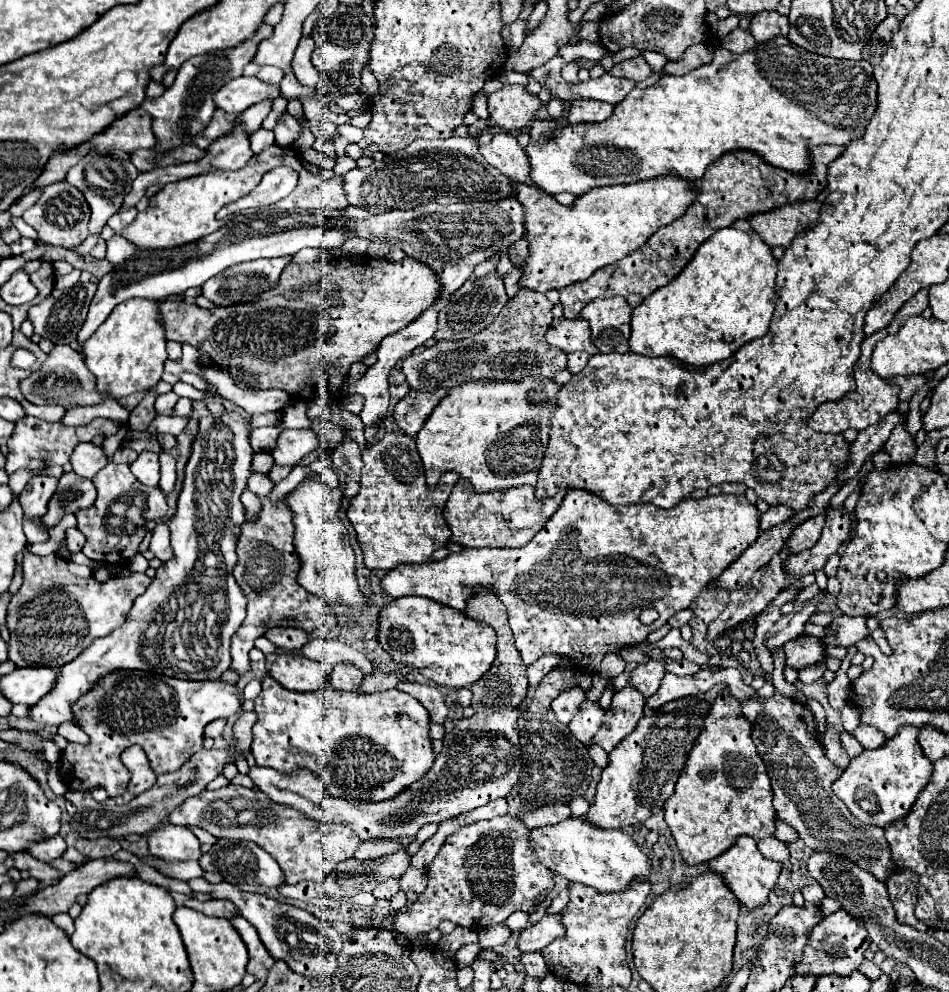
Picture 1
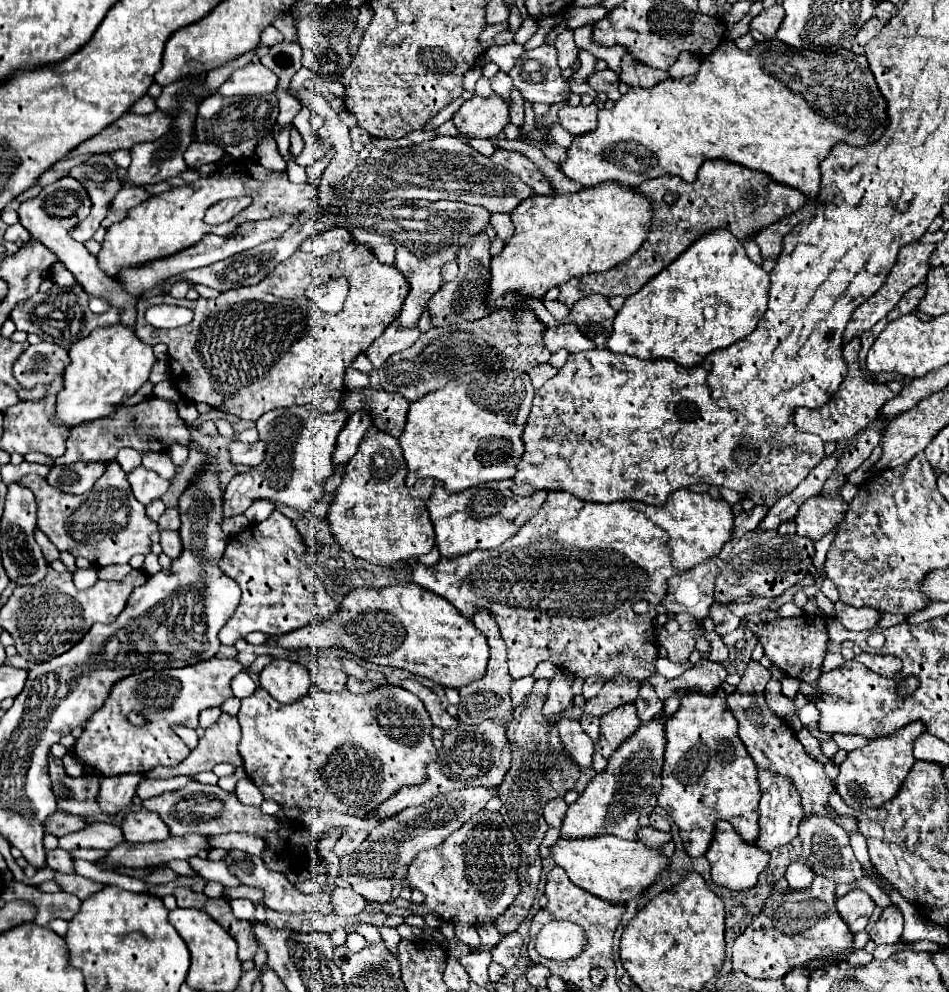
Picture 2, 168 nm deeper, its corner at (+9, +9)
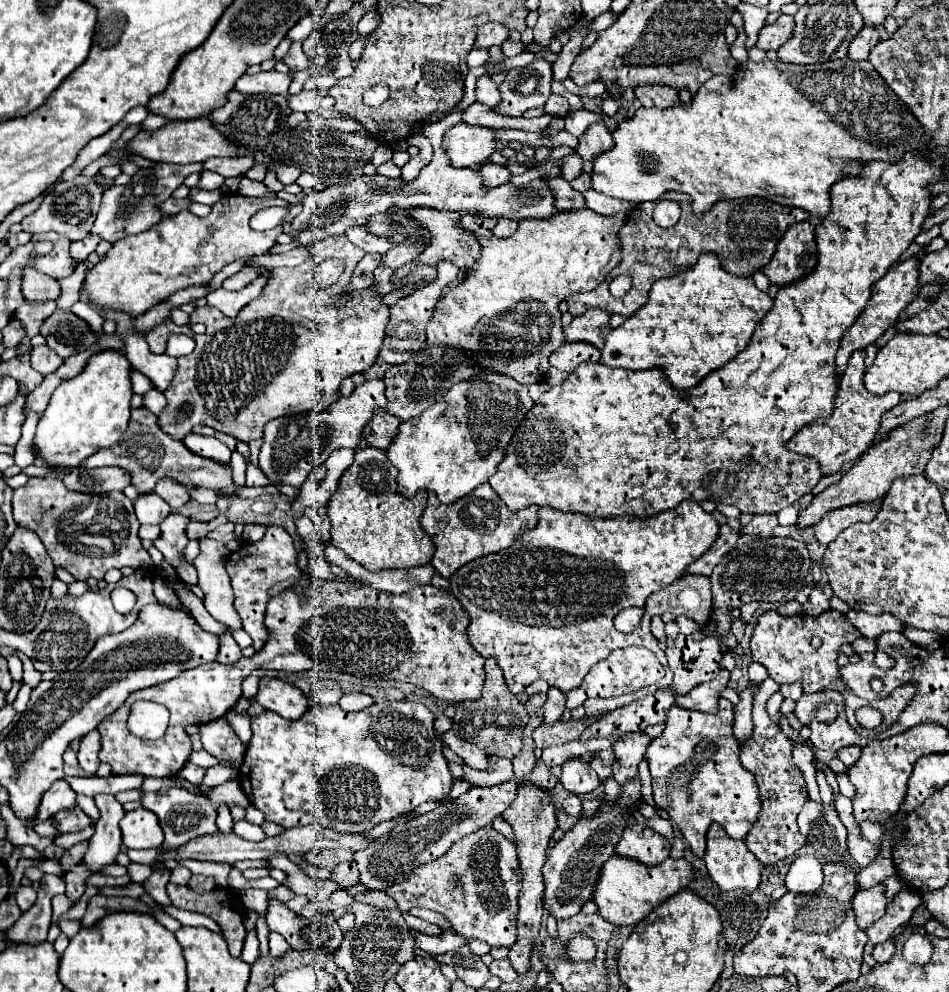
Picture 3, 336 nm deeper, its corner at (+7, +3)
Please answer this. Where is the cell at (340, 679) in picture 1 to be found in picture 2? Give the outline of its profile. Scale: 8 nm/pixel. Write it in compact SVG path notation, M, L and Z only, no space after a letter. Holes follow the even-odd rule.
M321 669L319 675L313 677L313 685L319 691L343 691L347 675L337 669Z

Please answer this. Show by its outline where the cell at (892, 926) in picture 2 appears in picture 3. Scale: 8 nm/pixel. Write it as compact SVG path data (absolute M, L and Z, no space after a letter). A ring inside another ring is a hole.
M891 937L891 939L887 939L885 943L875 945L873 957L875 957L875 961L877 961L877 963L885 963L885 961L889 961L889 959L891 959L891 955L895 953L895 943L893 943L893 941L895 941L895 939Z

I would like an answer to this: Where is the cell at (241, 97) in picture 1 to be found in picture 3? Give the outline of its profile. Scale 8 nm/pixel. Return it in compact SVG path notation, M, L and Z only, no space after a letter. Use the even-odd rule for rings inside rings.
M259 71L255 75L243 75L237 83L235 83L235 91L239 93L261 93L261 95L269 95L269 93L287 93L291 83L289 75L277 73L277 71Z

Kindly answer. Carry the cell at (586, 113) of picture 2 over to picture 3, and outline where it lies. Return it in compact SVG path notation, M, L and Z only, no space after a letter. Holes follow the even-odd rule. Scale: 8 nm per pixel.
M591 123L587 131L579 137L579 145L575 153L585 161L593 161L597 153L603 153L605 149L611 149L611 147L613 147L613 137L609 135L605 123Z

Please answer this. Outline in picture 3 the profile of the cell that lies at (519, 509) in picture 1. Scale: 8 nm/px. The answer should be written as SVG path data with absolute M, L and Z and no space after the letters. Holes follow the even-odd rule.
M489 483L479 485L473 493L465 495L463 499L445 505L437 499L437 495L431 491L427 507L421 515L421 527L431 535L435 541L435 555L431 559L431 565L435 571L439 571L443 577L453 575L459 567L465 563L485 557L489 553L497 553L501 549L507 549L515 543L515 539L521 537L523 531L533 529L537 525L537 505L531 505L521 511L511 511L505 501L491 489Z

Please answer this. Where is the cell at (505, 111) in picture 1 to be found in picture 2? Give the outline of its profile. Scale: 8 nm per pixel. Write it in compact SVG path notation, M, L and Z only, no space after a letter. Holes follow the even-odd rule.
M473 95L453 115L453 123L463 139L495 139L509 123L509 105L497 95L487 99Z

